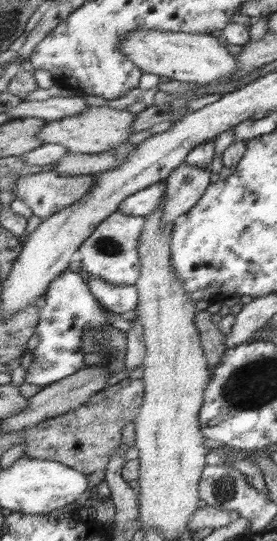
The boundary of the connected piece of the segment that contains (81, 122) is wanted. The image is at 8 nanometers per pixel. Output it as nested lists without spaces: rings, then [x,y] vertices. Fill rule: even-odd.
[[[108,106],[86,108],[75,116],[67,116],[61,120],[46,121],[46,125],[39,131],[38,137],[42,144],[60,144],[69,153],[101,153],[120,144],[127,143],[134,132],[134,120],[138,116],[127,109],[114,109]]]

